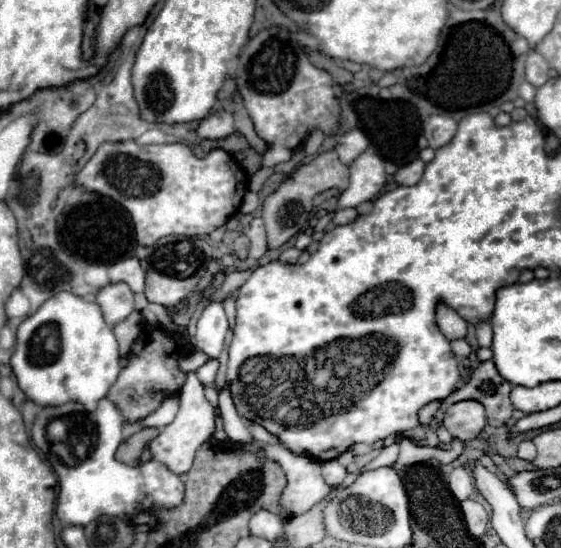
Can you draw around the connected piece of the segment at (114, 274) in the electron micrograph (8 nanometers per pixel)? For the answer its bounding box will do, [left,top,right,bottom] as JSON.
[109,257,145,293]

